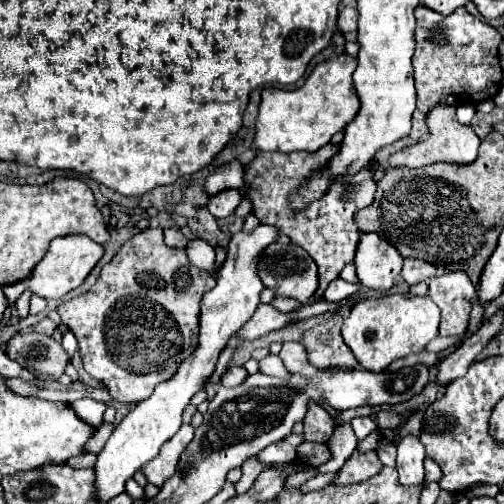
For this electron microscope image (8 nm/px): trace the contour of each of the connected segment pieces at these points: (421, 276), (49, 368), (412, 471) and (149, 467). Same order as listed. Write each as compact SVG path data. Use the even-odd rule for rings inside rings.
M405 258L401 276L407 284L417 284L423 282L427 278L433 278L437 272L437 268L425 260L417 260L417 258Z
M15 334L7 342L7 356L41 380L59 380L69 364L65 348L45 334Z
M405 436L397 444L397 472L399 482L409 484L423 484L423 460L425 460L425 446L421 444L419 436Z
M183 424L181 430L169 442L165 442L165 446L161 446L161 452L141 468L147 476L147 480L157 482L157 486L161 486L161 482L165 482L165 478L169 478L169 474L173 474L173 470L177 466L177 458L181 456L181 450L185 450L185 446L191 440L193 440L193 426Z

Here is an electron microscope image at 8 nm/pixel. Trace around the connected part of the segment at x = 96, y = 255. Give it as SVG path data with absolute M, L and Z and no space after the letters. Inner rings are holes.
M59 236L59 238L53 238L53 242L49 244L49 250L45 252L45 256L41 258L41 262L37 262L37 266L31 270L29 278L21 280L21 282L15 282L15 284L9 284L3 288L3 294L9 302L15 302L25 290L29 290L31 294L37 294L45 300L51 300L51 298L61 298L65 296L67 292L71 292L73 288L81 286L83 280L87 278L87 274L93 270L93 266L99 262L99 258L103 256L103 246L97 246L91 238L87 236Z

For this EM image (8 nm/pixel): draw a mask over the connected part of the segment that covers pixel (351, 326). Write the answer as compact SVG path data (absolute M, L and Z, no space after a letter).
M389 294L389 296L381 296L381 298L369 298L369 300L361 300L351 308L349 318L345 318L343 322L343 330L341 336L345 340L345 344L351 348L351 352L355 354L357 362L365 368L365 370L385 370L393 360L399 360L407 354L413 352L421 352L425 350L425 346L437 336L437 328L439 328L439 310L435 306L435 302L429 296L413 296L413 294Z

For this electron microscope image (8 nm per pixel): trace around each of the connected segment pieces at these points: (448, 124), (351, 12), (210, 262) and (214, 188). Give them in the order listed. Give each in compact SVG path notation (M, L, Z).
M435 106L427 114L429 124L429 138L425 142L417 142L413 146L407 146L393 156L389 156L389 166L407 166L407 168L423 168L435 162L453 162L453 164L469 164L477 158L479 150L479 136L471 130L471 126L463 126L455 118L453 106Z
M341 8L339 10L339 18L337 18L337 26L339 30L345 34L345 32L351 32L351 30L357 30L357 18L359 18L359 12L357 8Z
M195 238L195 240L189 240L187 244L187 254L189 254L189 260L201 268L201 270L215 270L215 250L209 242L201 240L201 238Z
M233 160L229 164L223 164L219 166L205 182L205 190L209 196L221 192L221 190L227 190L227 188L243 188L245 186L245 180L243 180L243 174L245 174L245 164L241 164L239 160Z

